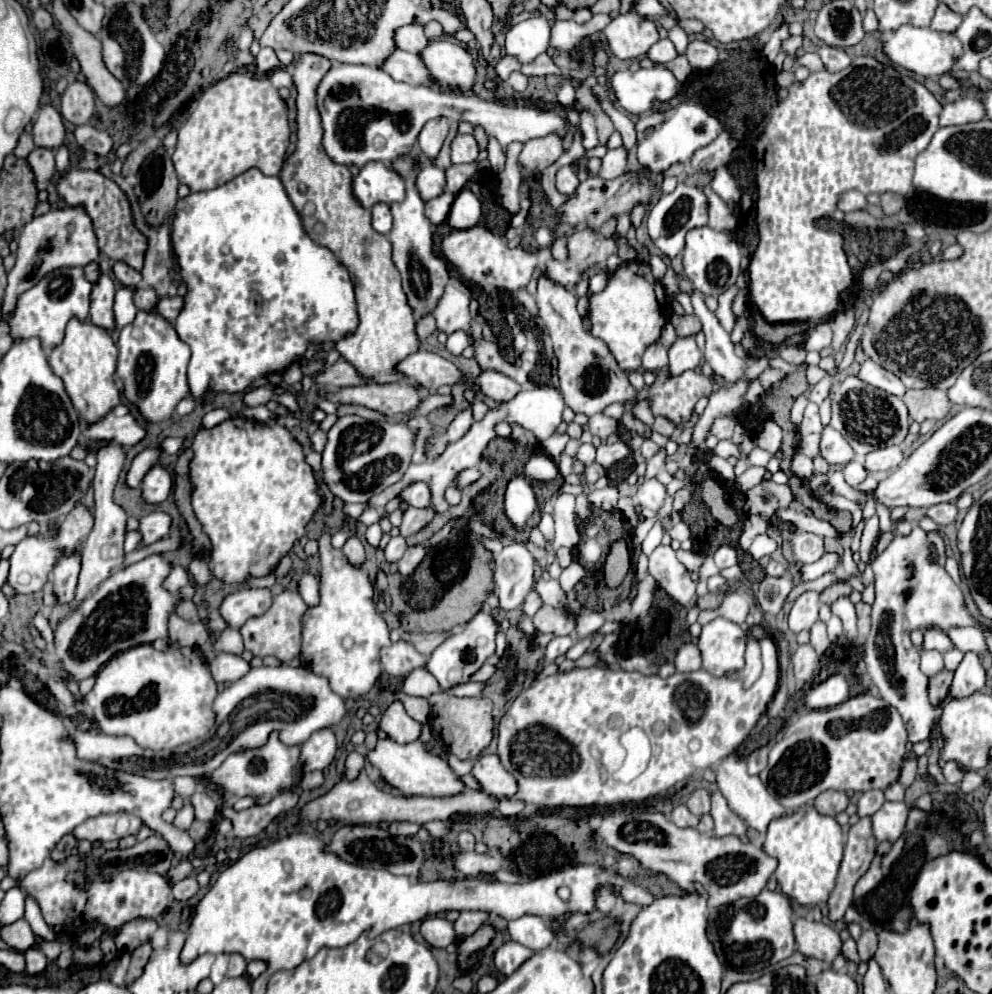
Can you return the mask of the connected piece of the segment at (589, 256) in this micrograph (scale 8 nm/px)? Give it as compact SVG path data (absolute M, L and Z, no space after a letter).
M590 228L574 232L572 238L578 238L578 248L572 248L570 256L564 262L558 260L546 262L548 278L552 278L554 282L562 284L568 290L572 290L582 280L588 268L602 264L610 254L618 254L624 262L636 260L636 250L628 248L626 238L616 242L616 238L604 238Z

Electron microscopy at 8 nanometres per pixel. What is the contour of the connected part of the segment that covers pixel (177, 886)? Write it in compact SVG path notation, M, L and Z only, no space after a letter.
M186 876L184 880L172 884L172 894L174 894L176 900L188 900L198 892L198 888L200 886L196 882L196 876Z

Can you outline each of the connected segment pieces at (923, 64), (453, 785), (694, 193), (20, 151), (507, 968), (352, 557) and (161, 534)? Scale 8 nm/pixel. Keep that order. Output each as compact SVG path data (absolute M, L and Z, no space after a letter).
M906 24L890 34L890 38L884 42L884 52L892 62L920 76L942 76L952 70L958 54L962 54L962 42L958 42L958 38L948 32L936 32L932 28L916 28Z
M392 738L386 740L378 740L378 746L368 752L368 760L372 762L374 768L378 768L378 772L382 774L382 778L392 784L394 788L402 790L404 796L456 796L462 790L466 790L464 782L460 780L460 776L454 774L454 770L448 766L446 760L442 760L440 756L432 756L424 750L422 742L410 742L406 746L396 744Z
M678 184L674 192L664 194L650 210L648 214L648 232L652 242L670 258L674 258L676 254L680 254L684 250L684 236L688 230L698 228L698 226L706 226L708 224L708 202L706 202L706 194L696 188L696 186L688 186L688 184Z
M28 132L20 134L20 138L18 138L18 146L14 148L14 154L16 154L18 158L26 158L26 156L28 156L32 150L34 150L34 142L32 142L32 136L30 136Z
M510 940L506 942L500 950L496 950L494 954L494 964L496 968L504 974L504 976L510 976L522 962L526 962L528 958L532 956L532 950Z
M350 536L350 538L346 540L342 552L346 554L346 558L348 558L348 562L350 562L352 566L362 566L362 564L364 564L364 558L366 558L364 546L362 546L362 542L360 542L356 536Z
M150 512L140 518L138 532L142 536L142 546L162 540L170 532L170 516L166 512Z

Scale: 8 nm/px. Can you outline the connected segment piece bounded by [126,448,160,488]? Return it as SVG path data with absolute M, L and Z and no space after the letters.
M148 448L148 450L140 452L134 458L134 462L132 462L132 466L130 466L128 474L126 474L126 486L128 488L138 488L140 482L142 482L142 478L144 478L144 474L158 462L158 456L160 454L158 454L156 448Z

